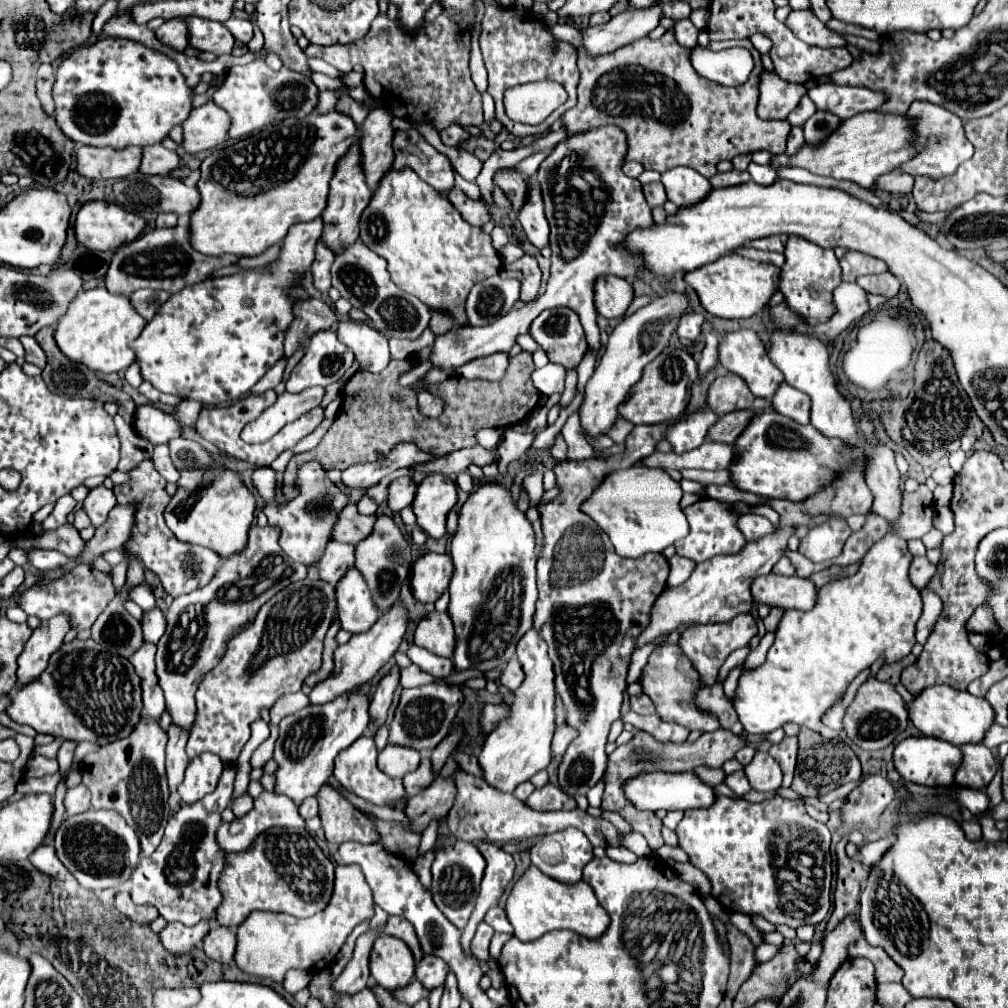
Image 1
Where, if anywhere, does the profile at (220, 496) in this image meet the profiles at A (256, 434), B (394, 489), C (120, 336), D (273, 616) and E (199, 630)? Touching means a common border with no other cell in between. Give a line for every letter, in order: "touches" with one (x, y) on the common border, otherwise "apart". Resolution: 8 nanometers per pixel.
A: apart
B: apart
C: apart
D: apart
E: touches (246, 544)

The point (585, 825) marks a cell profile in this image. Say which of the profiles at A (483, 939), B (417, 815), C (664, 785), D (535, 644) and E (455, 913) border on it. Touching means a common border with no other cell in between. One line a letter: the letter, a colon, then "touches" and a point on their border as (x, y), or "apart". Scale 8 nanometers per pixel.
A: apart
B: touches (455, 796)
C: apart
D: touches (495, 787)
E: touches (465, 841)

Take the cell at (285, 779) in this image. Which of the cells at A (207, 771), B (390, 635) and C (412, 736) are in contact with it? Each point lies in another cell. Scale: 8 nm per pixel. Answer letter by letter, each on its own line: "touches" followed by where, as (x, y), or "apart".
A: apart
B: touches (339, 695)
C: apart

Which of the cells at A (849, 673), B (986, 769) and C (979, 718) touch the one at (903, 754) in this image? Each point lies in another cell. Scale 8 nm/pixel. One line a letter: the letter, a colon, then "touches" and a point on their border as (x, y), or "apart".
A: apart
B: touches (959, 765)
C: touches (941, 739)

